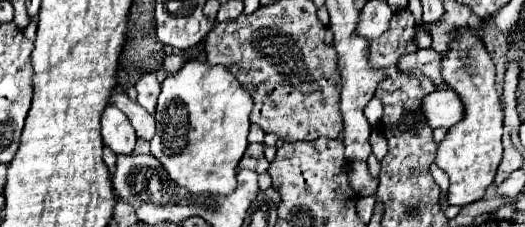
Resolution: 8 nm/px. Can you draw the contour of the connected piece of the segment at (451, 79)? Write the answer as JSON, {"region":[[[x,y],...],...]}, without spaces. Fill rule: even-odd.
{"region":[[[466,27],[466,29],[456,29],[450,35],[450,47],[446,53],[442,53],[442,61],[440,61],[440,73],[444,83],[458,93],[462,105],[464,105],[464,117],[452,125],[444,137],[444,141],[438,143],[438,151],[436,151],[436,165],[440,169],[444,169],[450,177],[450,189],[448,189],[448,205],[468,205],[472,201],[482,199],[486,187],[494,181],[494,173],[496,167],[502,159],[502,103],[498,91],[496,90],[496,83],[494,83],[494,63],[490,59],[490,53],[486,51],[482,39],[476,35],[474,29]]]}

